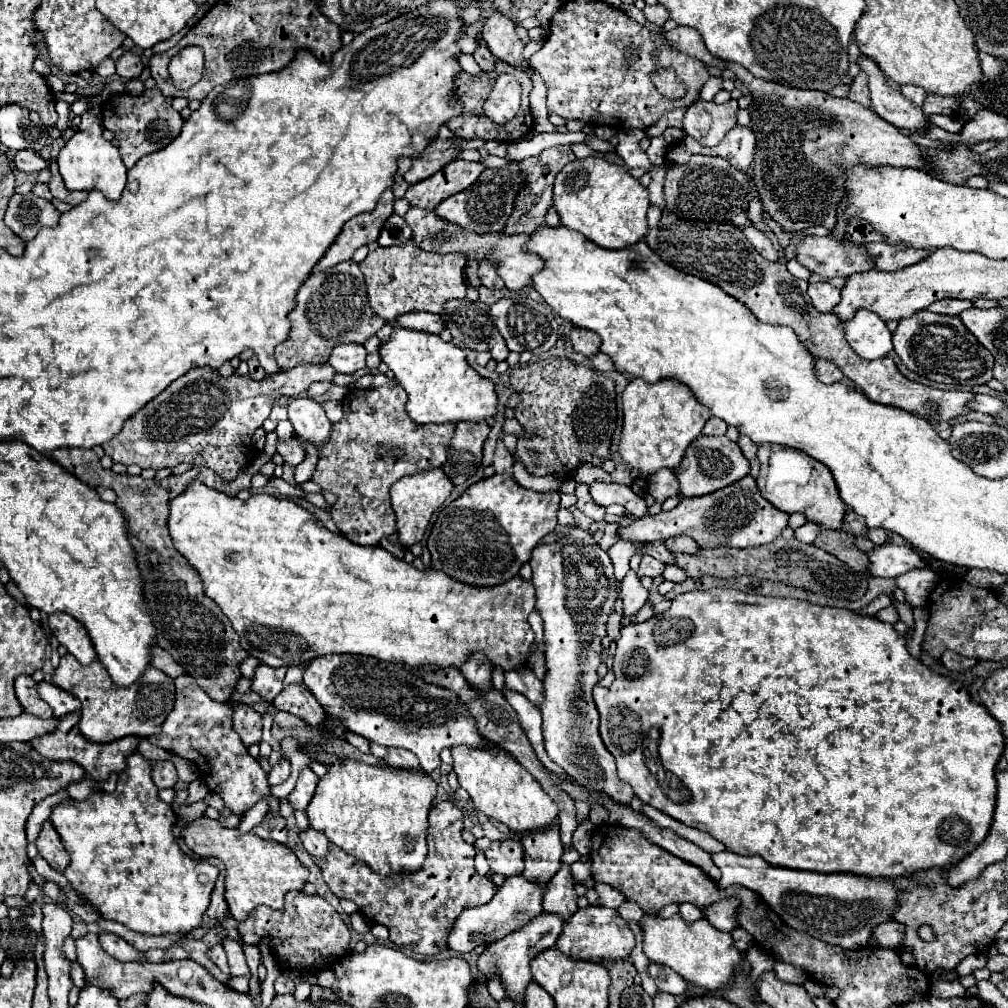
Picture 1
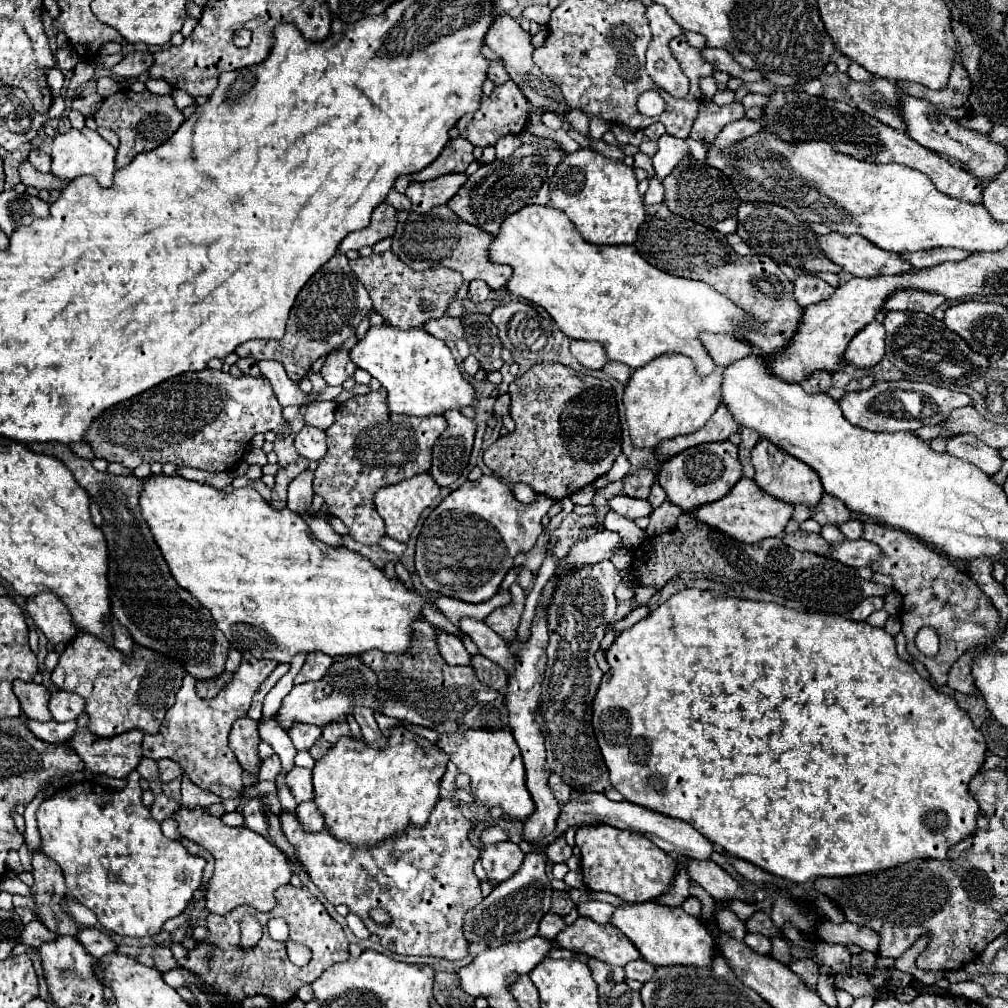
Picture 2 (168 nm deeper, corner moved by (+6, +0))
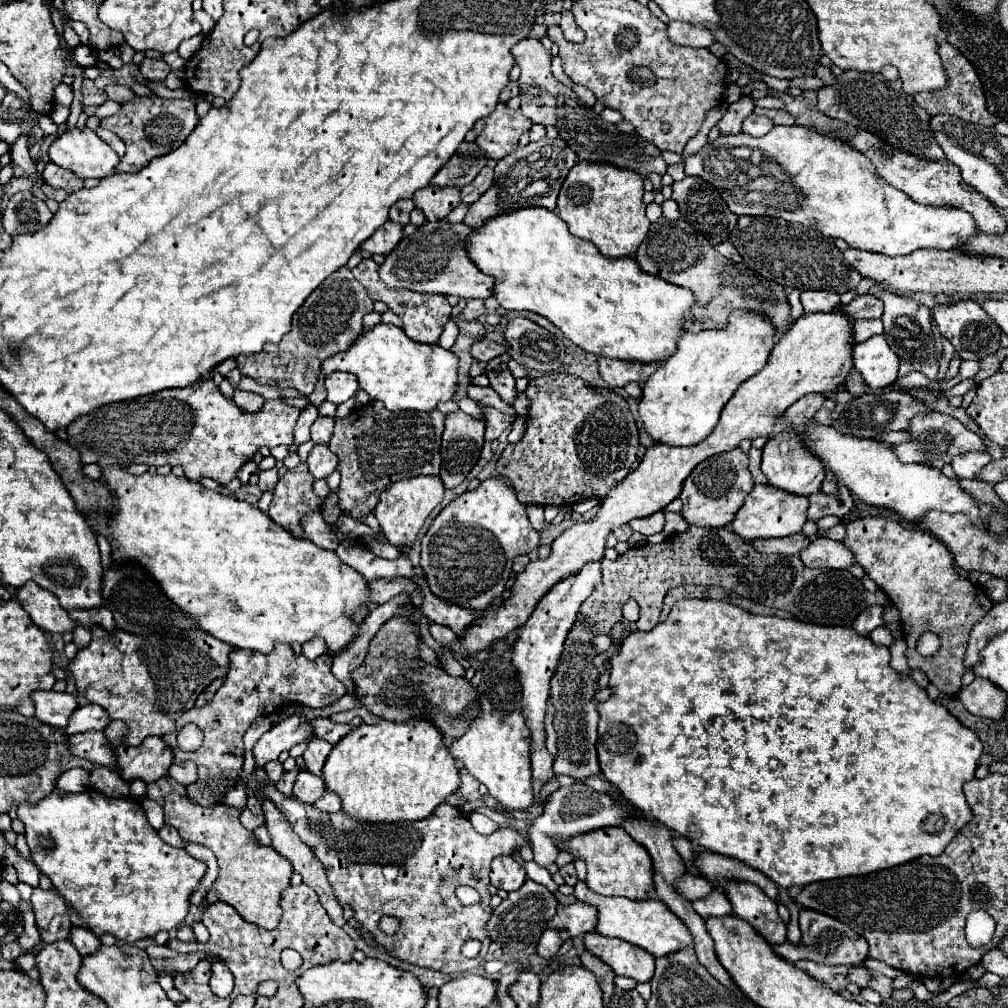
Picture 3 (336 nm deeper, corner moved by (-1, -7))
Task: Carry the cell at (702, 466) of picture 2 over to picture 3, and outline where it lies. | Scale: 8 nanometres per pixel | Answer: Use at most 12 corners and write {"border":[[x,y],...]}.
{"border":[[740,448],[684,480],[688,524],[728,526],[754,486]]}

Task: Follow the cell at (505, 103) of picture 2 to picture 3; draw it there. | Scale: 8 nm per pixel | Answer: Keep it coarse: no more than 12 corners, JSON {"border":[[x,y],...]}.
{"border":[[506,104],[474,124],[488,158],[508,156],[532,120]]}

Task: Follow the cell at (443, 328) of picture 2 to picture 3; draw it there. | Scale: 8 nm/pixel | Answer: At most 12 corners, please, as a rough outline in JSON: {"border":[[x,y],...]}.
{"border":[[488,338],[472,344],[470,354],[478,362],[488,362],[504,354],[504,346]]}

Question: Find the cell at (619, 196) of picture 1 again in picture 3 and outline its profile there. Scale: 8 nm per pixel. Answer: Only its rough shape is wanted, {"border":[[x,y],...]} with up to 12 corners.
{"border":[[580,160],[556,210],[604,256],[650,228],[642,176]]}

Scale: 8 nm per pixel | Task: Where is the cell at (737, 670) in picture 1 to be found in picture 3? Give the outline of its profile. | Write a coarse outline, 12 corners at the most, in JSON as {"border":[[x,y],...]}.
{"border":[[690,598],[600,768],[778,886],[940,856],[980,738],[842,626]]}

